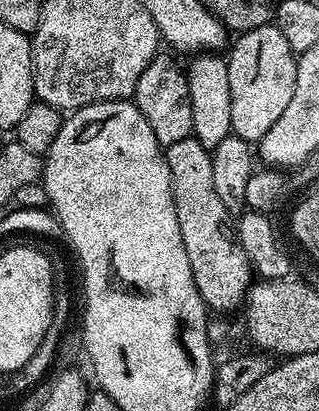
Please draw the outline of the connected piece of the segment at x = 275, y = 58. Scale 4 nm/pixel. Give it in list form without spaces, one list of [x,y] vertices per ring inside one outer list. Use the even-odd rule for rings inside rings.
[[[274,24],[245,30],[237,38],[240,39],[232,46],[232,58],[227,59],[230,76],[230,124],[233,134],[237,134],[249,144],[259,144],[266,136],[266,132],[274,128],[286,104],[290,104],[290,96],[294,96],[297,55],[293,54],[290,44],[286,44],[286,38]]]

